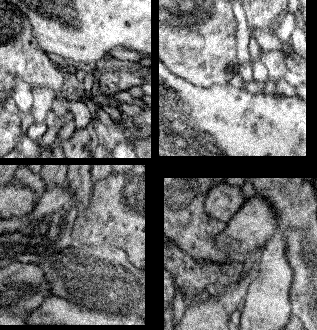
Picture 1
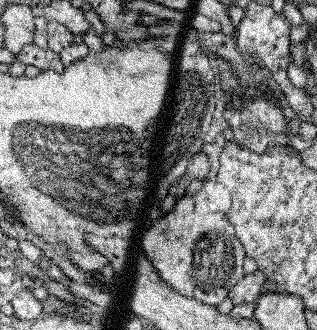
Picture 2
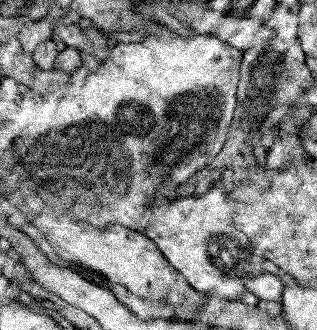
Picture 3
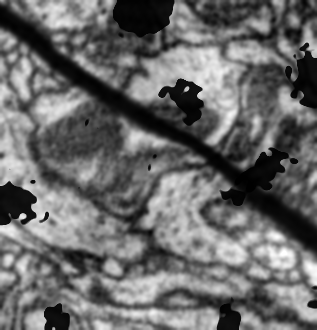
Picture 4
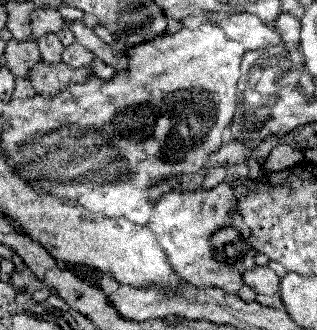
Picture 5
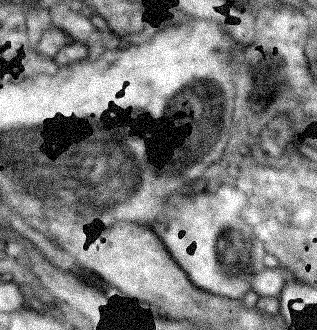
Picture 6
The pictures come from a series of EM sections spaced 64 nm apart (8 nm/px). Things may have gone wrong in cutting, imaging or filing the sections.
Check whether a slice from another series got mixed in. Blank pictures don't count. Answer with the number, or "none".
1

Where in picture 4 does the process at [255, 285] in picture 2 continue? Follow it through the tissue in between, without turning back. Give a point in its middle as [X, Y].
[280, 258]

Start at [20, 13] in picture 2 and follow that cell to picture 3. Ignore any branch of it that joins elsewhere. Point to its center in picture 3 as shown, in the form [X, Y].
[14, 59]

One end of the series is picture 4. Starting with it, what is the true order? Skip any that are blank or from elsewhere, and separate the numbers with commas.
4, 5, 3, 6, 2

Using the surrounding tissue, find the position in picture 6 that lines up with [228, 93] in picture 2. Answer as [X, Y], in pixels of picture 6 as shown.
[246, 98]

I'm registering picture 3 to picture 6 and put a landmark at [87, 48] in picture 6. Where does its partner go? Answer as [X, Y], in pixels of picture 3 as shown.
[78, 51]

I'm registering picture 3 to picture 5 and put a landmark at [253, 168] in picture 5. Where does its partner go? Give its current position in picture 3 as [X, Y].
[253, 170]

